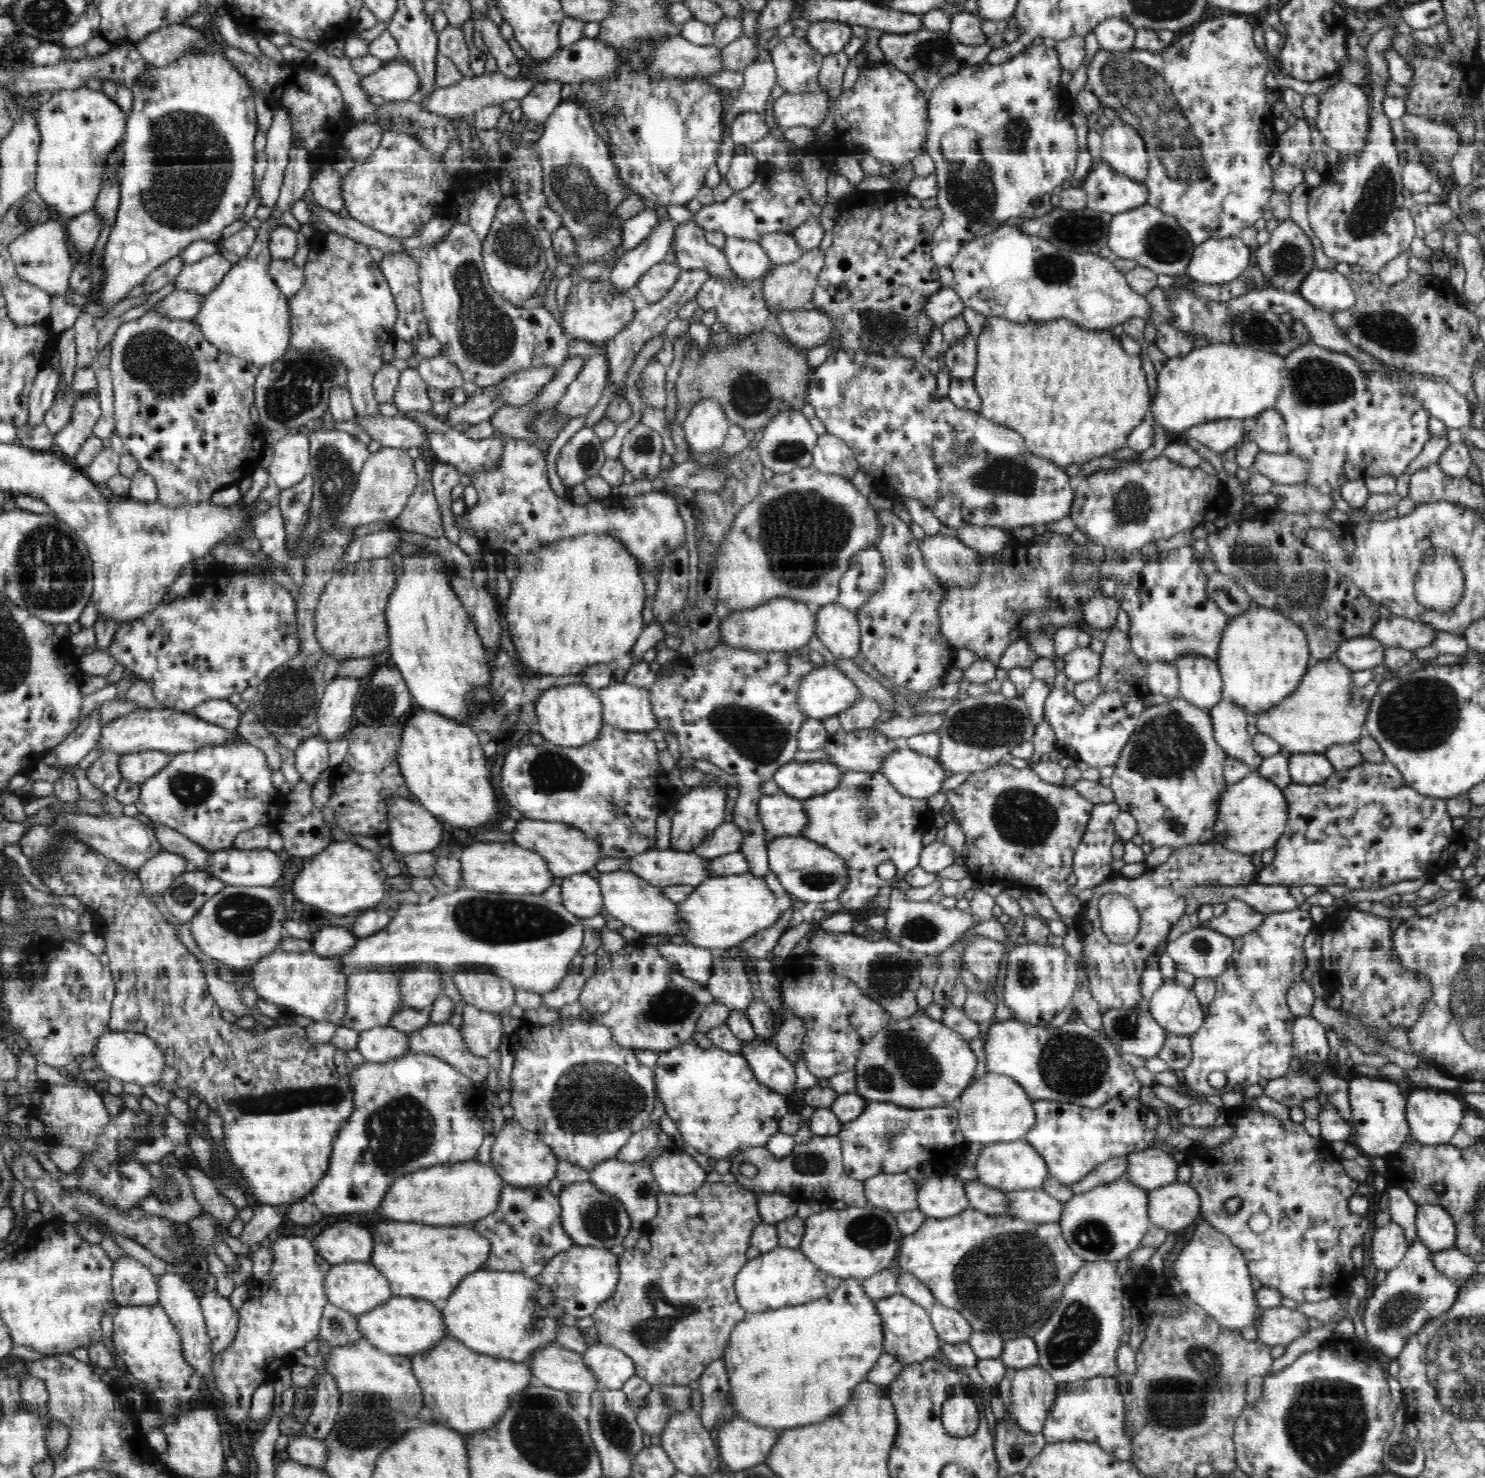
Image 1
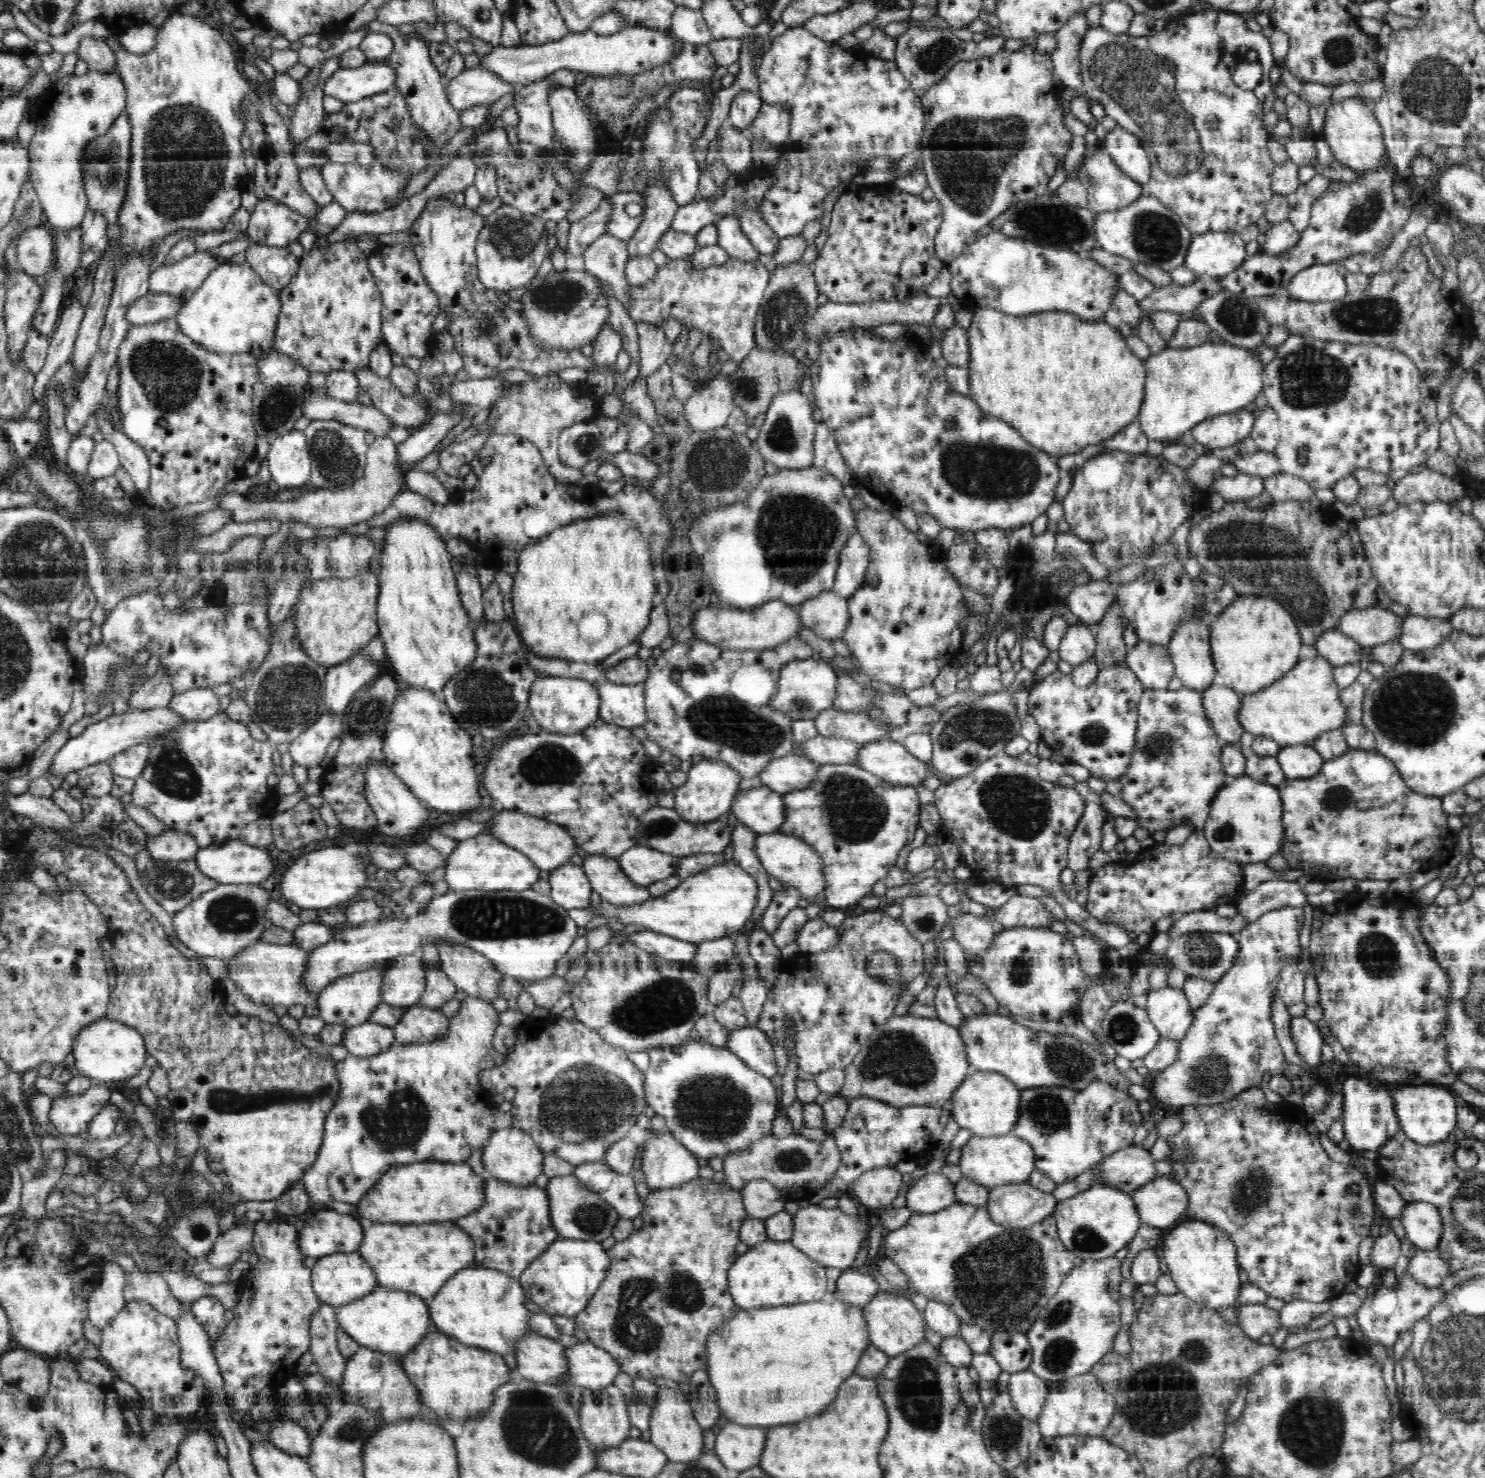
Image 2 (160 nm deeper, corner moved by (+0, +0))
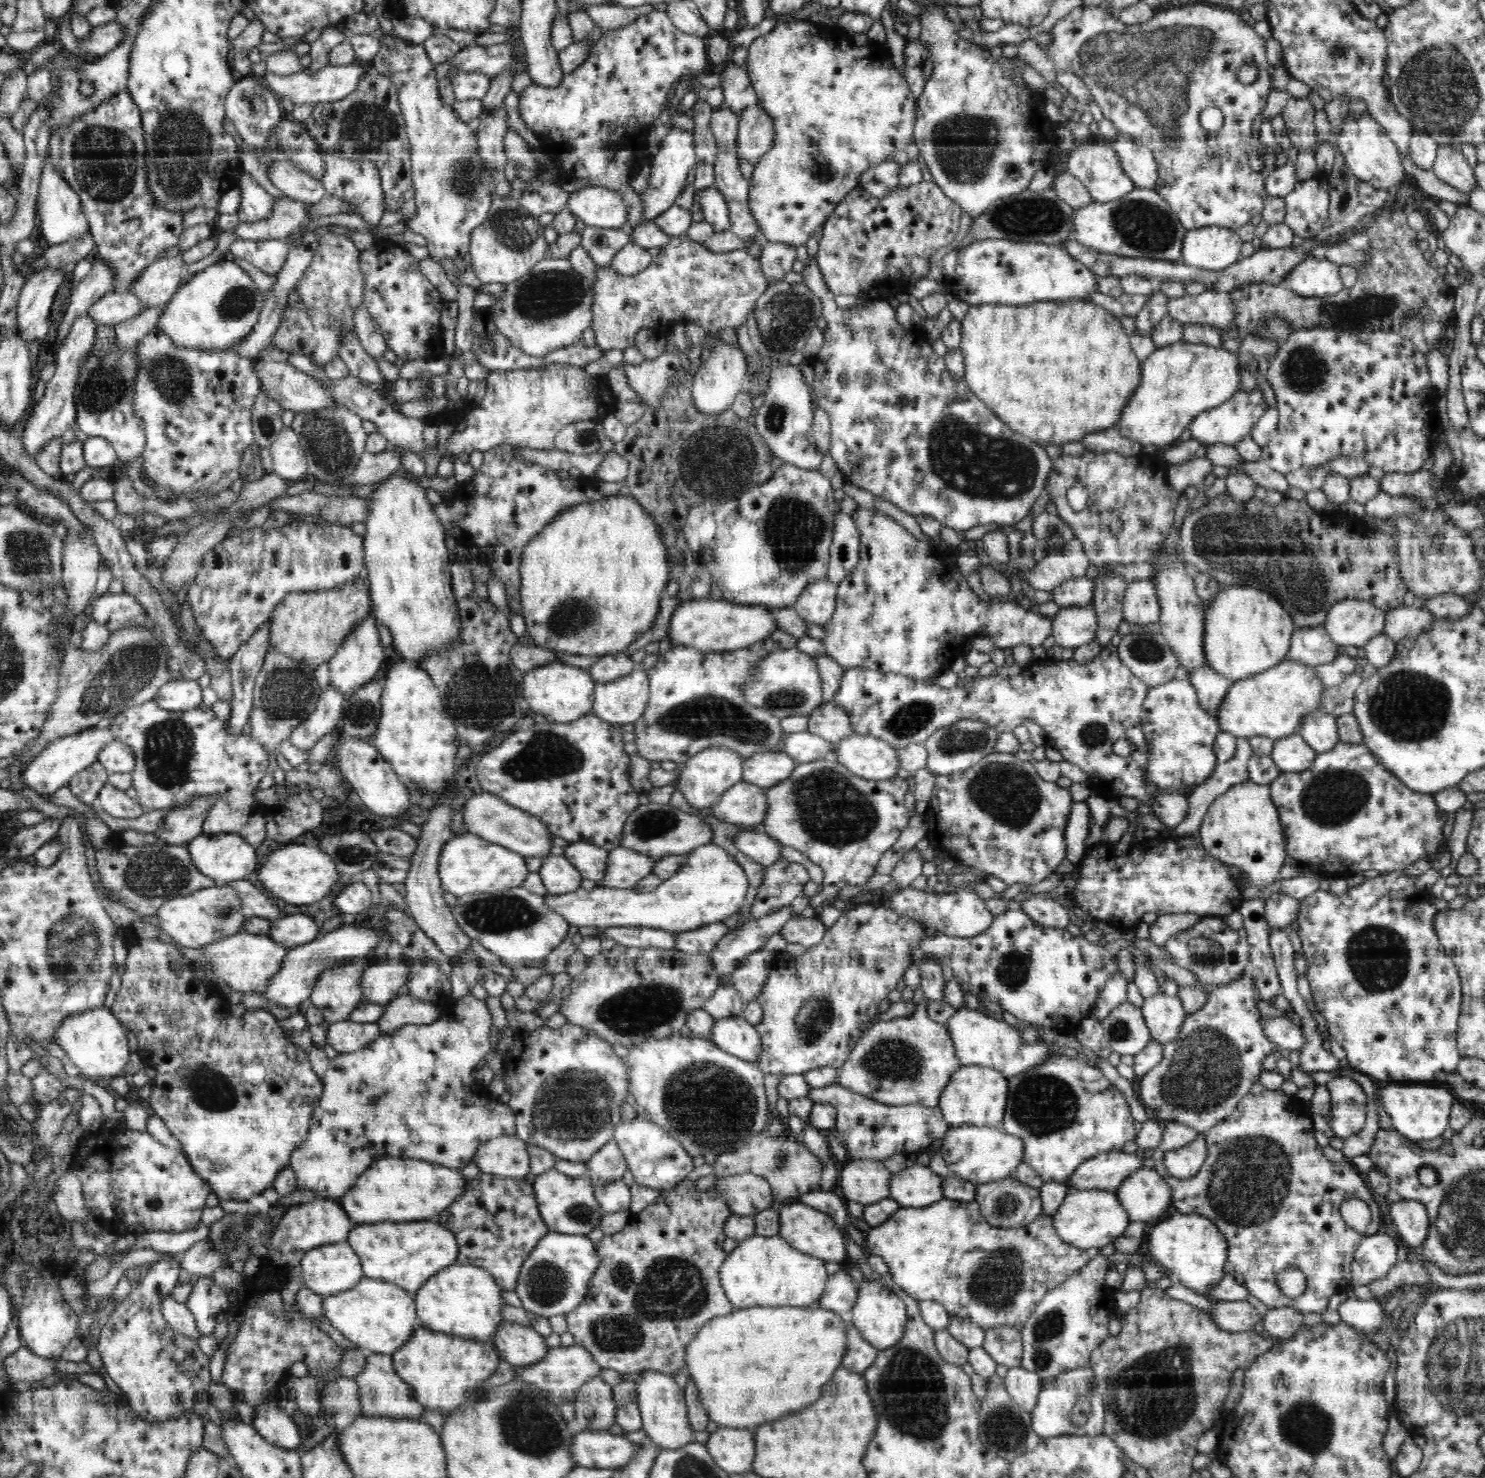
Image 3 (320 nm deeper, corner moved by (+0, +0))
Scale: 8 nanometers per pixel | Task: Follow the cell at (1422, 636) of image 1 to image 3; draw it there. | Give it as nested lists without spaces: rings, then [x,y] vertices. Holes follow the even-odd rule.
[[[1339,600],[1326,613],[1321,624],[1341,648],[1364,646],[1373,636],[1383,632],[1386,612],[1370,601]]]

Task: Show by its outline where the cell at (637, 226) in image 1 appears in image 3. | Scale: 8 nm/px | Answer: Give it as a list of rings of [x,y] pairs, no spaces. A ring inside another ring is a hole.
[[[592,185],[570,192],[567,210],[589,226],[626,229],[624,197],[605,187]]]

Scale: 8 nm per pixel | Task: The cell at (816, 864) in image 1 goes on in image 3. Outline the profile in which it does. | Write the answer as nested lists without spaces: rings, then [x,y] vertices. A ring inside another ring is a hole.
[[[742,829],[734,836],[733,842],[742,854],[749,856],[754,862],[762,864],[764,867],[770,866],[783,857],[780,853],[779,841],[762,829],[755,831]]]

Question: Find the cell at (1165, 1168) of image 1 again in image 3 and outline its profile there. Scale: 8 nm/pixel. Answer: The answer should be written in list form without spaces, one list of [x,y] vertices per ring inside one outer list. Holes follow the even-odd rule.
[[[1122,1151],[1102,1153],[1086,1160],[1067,1178],[1071,1190],[1103,1189],[1116,1191],[1132,1172],[1142,1168],[1144,1158]]]

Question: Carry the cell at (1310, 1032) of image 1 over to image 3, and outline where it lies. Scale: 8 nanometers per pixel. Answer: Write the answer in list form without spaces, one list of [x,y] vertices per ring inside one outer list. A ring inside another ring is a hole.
[[[1287,1016],[1260,1019],[1261,1027],[1267,1039],[1278,1045],[1280,1049],[1300,1052],[1304,1044],[1304,1034],[1300,1025],[1294,1024]]]

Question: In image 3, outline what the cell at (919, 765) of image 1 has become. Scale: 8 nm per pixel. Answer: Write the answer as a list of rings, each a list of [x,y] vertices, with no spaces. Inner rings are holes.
[[[849,734],[841,738],[831,753],[852,774],[867,780],[897,777],[899,755],[892,745],[872,735]]]

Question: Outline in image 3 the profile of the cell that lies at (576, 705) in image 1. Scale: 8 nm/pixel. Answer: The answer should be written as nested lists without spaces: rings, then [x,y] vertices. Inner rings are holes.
[[[562,661],[550,662],[524,673],[523,678],[523,697],[528,701],[530,709],[536,714],[546,716],[546,720],[557,724],[570,724],[591,713],[595,700],[595,681],[588,671],[569,666]]]

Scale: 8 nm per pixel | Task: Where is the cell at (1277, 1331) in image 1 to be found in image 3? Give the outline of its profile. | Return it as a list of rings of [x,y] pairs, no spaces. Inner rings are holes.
[[[1247,1300],[1215,1301],[1210,1313],[1215,1323],[1228,1332],[1254,1330],[1254,1325],[1263,1319]]]

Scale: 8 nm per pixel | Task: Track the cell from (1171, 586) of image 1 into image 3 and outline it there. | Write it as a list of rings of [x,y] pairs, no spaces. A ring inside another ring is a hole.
[[[1151,579],[1128,583],[1123,600],[1123,621],[1147,625],[1159,622],[1160,605]]]

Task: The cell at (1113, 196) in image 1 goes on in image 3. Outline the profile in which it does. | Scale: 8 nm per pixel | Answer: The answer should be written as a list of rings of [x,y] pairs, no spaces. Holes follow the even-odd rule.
[[[1111,142],[1079,144],[1076,149],[1071,151],[1066,164],[1068,165],[1067,172],[1084,184],[1094,202],[1104,204],[1104,202],[1120,200],[1122,196],[1128,195],[1128,192],[1132,192],[1136,188],[1134,182],[1124,173],[1116,149]]]

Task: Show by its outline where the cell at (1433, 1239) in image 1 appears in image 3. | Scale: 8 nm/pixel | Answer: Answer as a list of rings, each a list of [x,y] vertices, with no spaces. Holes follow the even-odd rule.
[[[1404,1200],[1392,1203],[1391,1206],[1390,1218],[1396,1226],[1398,1236],[1404,1238],[1404,1245],[1419,1247],[1431,1228],[1426,1207],[1416,1200]]]

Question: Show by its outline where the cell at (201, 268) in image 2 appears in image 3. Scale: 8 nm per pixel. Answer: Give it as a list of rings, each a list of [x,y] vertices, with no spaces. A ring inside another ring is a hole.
[[[180,255],[155,260],[139,272],[128,290],[136,294],[148,309],[162,306],[175,295],[183,278],[184,265]]]

